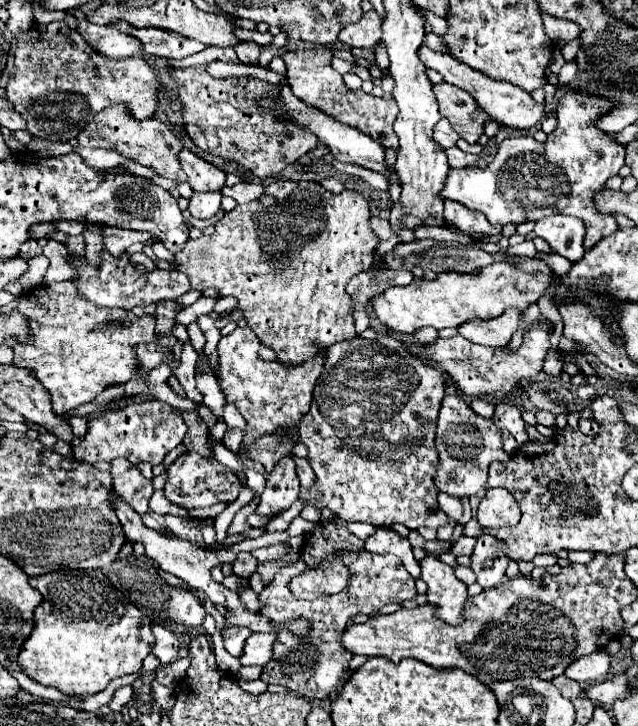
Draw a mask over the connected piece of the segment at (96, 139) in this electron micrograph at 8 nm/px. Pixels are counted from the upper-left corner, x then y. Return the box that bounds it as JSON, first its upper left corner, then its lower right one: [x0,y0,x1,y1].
[77,105,183,181]

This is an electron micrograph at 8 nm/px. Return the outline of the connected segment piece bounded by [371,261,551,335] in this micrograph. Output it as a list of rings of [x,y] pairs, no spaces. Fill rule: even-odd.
[[[493,263],[481,269],[479,275],[465,273],[439,273],[433,281],[413,281],[405,287],[389,287],[385,293],[371,299],[371,307],[381,325],[395,333],[411,335],[421,327],[459,327],[469,319],[493,319],[503,313],[505,307],[527,309],[535,303],[551,285],[551,277],[543,273],[529,275],[517,269],[513,263]]]

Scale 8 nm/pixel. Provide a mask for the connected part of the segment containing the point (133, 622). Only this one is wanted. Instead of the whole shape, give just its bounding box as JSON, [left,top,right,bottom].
[19,569,153,695]

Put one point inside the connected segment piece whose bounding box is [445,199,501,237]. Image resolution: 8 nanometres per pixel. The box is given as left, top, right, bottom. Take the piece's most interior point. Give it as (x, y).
(471, 222)

